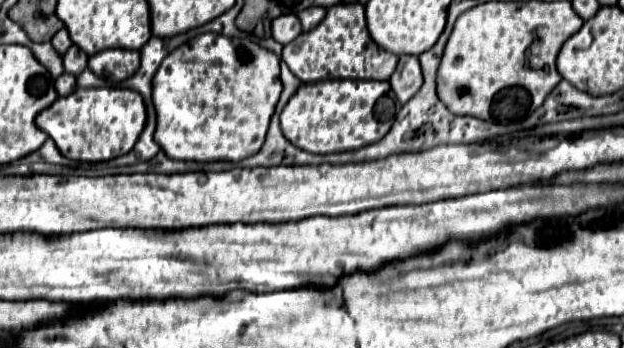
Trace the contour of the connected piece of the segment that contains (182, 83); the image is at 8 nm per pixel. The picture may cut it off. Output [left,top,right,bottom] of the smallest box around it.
[152,36,280,162]

